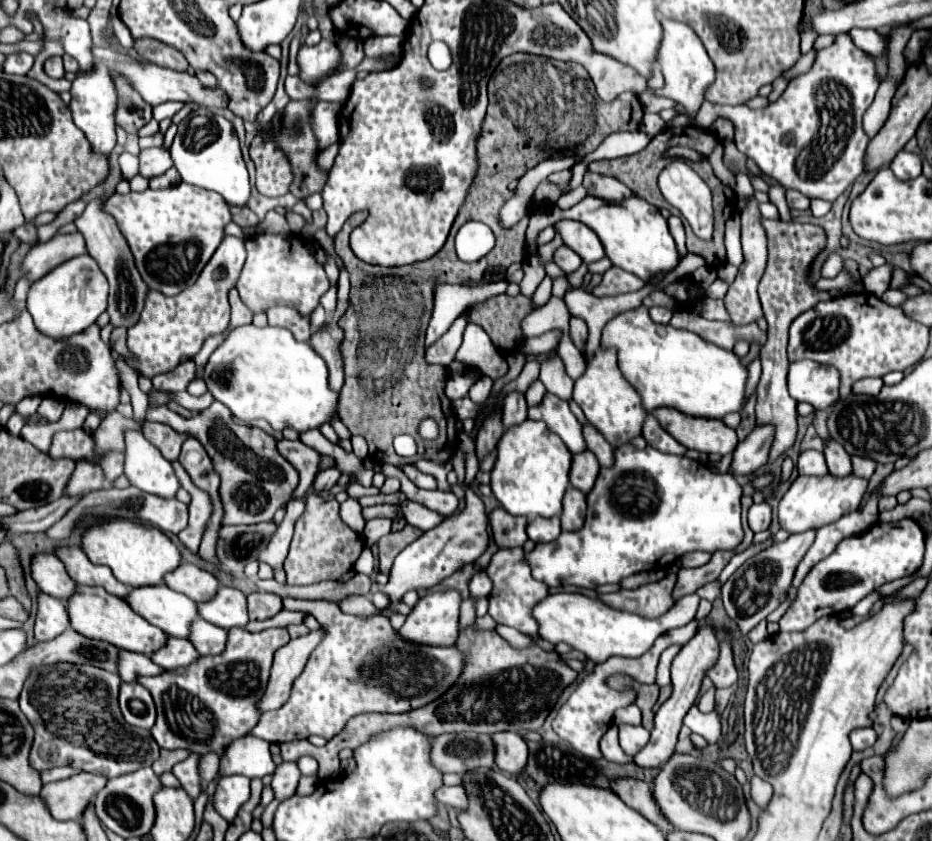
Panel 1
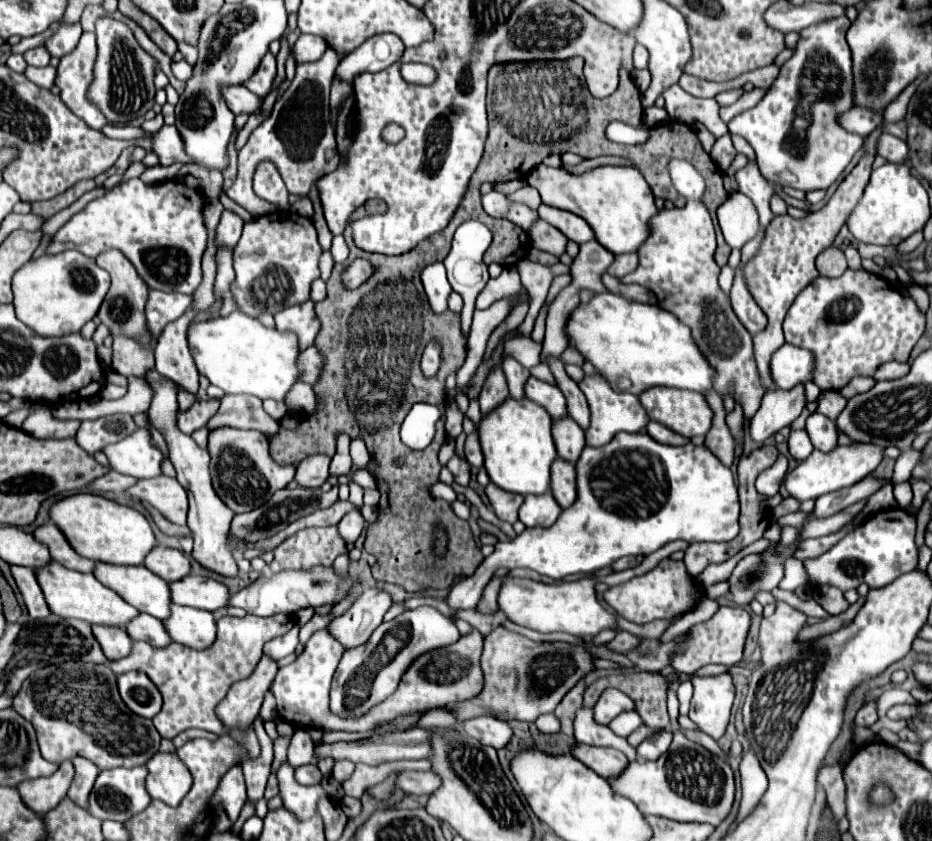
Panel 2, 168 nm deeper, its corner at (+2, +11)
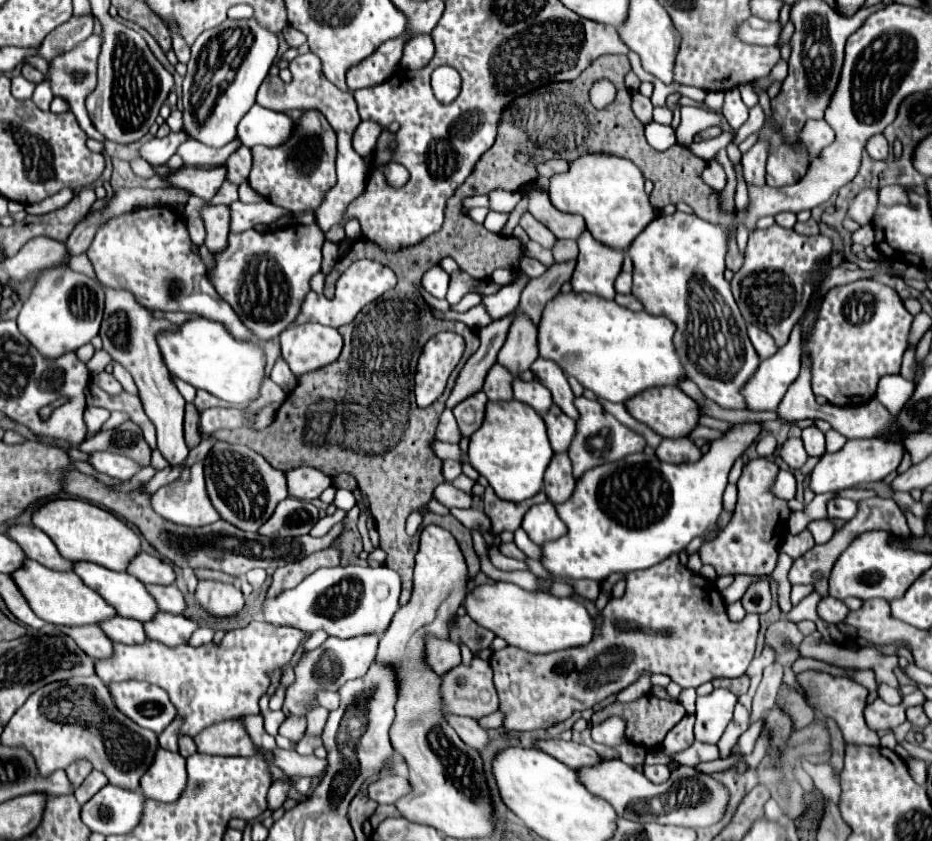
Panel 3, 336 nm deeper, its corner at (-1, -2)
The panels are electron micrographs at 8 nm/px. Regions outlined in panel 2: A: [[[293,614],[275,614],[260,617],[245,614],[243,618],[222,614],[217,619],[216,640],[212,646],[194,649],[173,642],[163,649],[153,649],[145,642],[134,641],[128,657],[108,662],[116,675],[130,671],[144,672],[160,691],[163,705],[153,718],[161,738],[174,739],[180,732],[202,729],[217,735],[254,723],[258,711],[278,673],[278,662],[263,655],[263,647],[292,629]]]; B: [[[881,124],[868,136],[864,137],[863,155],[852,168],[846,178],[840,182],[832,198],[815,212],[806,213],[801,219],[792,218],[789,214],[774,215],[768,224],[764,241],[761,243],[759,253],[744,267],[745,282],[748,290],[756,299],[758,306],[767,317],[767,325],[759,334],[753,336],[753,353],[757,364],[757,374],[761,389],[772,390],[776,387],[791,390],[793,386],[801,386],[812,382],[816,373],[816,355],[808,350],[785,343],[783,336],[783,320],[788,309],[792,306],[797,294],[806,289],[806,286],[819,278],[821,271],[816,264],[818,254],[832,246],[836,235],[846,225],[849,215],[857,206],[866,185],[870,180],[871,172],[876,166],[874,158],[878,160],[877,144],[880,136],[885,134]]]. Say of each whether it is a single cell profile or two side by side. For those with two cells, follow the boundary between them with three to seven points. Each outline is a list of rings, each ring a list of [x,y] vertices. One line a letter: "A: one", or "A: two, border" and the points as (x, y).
A: two, border (263, 655), (251, 674), (236, 682), (215, 708), (215, 713), (222, 720), (227, 732)
B: two, border (785, 343), (770, 359), (770, 373), (776, 386)

